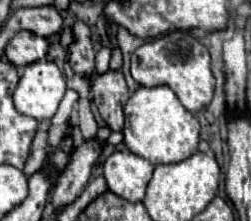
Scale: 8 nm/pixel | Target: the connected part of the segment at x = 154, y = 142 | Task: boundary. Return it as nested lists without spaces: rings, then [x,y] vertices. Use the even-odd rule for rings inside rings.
[[[162,85],[162,87],[140,87],[126,103],[124,107],[126,123],[124,123],[124,145],[150,161],[152,165],[160,163],[178,163],[188,159],[198,151],[198,133],[200,123],[192,117],[190,111],[184,109],[184,105],[178,101],[176,93]]]

